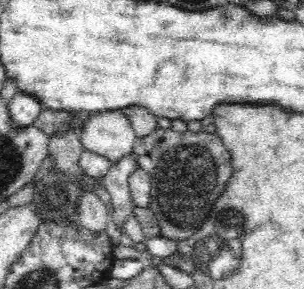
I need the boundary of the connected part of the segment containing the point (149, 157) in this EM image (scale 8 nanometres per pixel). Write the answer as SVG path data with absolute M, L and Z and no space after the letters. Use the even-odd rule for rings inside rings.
M155 128L151 134L137 138L134 142L133 157L137 166L146 170L151 177L151 202L149 208L156 214L163 238L181 242L198 232L202 222L209 216L213 203L221 196L229 177L233 174L230 152L222 138L215 133L202 130L177 132L171 129Z

